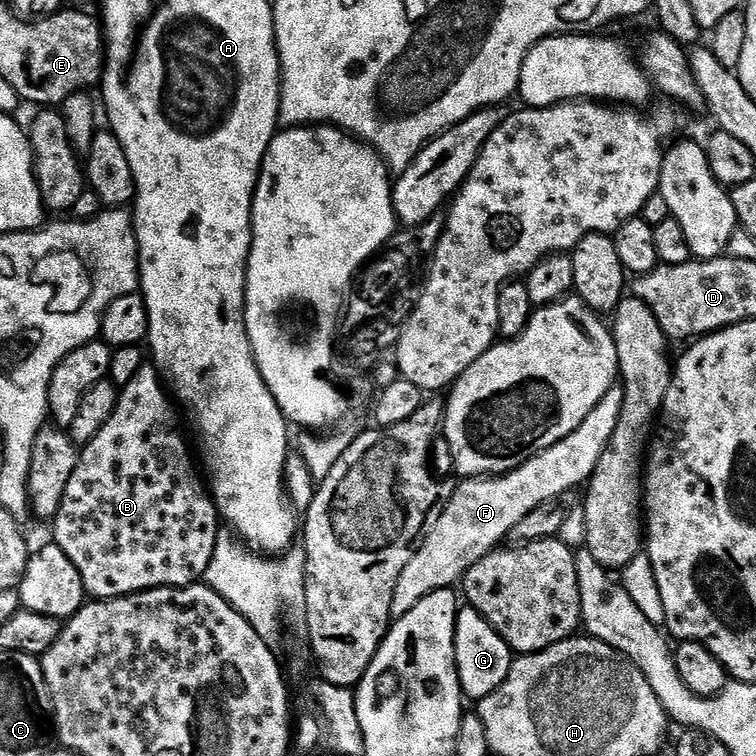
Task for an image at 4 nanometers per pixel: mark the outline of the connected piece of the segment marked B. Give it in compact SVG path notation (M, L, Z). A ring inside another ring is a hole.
M142 367L138 370L138 374L134 374L134 382L120 389L118 406L114 406L114 414L110 414L110 422L106 422L106 426L102 426L102 430L94 434L89 444L79 449L80 457L74 466L74 474L70 474L70 482L66 482L66 494L62 494L62 502L58 506L50 527L56 535L53 536L54 543L62 550L62 554L66 554L66 558L70 558L70 562L74 562L78 574L82 574L82 586L85 593L92 600L116 600L120 596L132 596L136 592L145 592L151 588L187 588L189 584L203 581L206 566L210 566L216 537L222 531L222 517L216 510L216 501L212 498L201 469L198 464L198 469L196 469L196 464L192 461L192 452L188 449L188 440L184 437L183 430L180 429L180 420L176 417L175 407L177 408L177 405L160 373L155 367Z

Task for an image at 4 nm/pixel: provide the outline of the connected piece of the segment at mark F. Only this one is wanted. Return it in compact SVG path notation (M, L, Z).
M613 386L594 406L594 410L585 420L570 433L564 440L558 441L554 446L542 450L534 458L530 458L522 466L514 470L505 472L502 476L481 476L479 478L464 478L455 485L452 496L445 503L444 509L440 512L440 517L432 523L431 528L424 533L424 540L420 544L420 549L410 558L406 565L406 570L402 570L402 578L398 578L398 586L394 586L394 600L390 602L390 610L393 617L399 618L410 614L426 594L434 594L434 590L452 588L459 585L464 579L464 575L486 554L497 551L511 537L514 526L530 514L542 502L550 502L554 498L568 494L571 488L587 485L588 479L594 474L598 466L598 458L606 450L610 438L614 434L614 426L618 426L618 414L622 414L622 398L624 397L623 387Z

